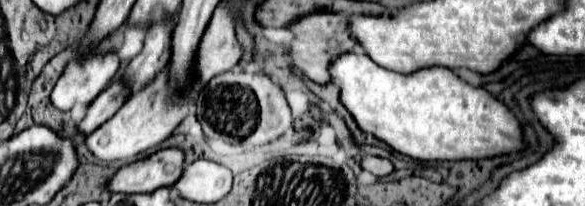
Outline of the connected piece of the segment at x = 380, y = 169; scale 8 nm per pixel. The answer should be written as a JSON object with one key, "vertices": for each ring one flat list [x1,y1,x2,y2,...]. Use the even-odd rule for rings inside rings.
{"vertices":[[369,157,369,159,363,159,361,167,369,173,373,173,375,177,385,177,393,171,393,163,389,159,383,159,383,157]]}

